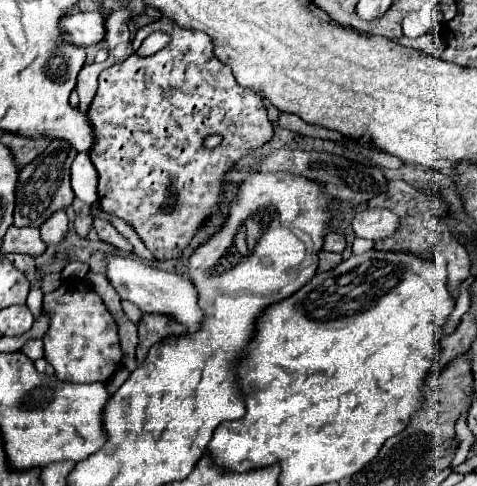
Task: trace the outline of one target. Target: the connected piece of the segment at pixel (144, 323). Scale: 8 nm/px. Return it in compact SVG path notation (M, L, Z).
M142 314L138 322L138 346L136 346L136 362L142 364L150 346L164 340L166 336L178 336L186 332L186 328L166 314Z

